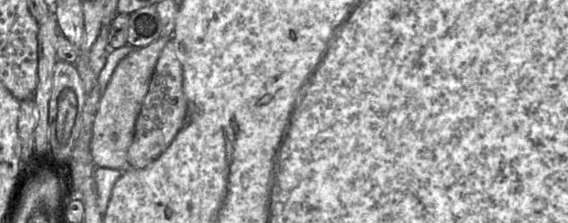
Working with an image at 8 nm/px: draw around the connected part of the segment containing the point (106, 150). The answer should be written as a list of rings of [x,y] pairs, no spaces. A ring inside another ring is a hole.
[[[160,36],[151,44],[132,51],[115,68],[112,77],[99,100],[98,111],[93,124],[91,155],[96,167],[126,170],[128,149],[133,141],[135,124],[143,101],[148,92],[160,54],[171,37]]]

